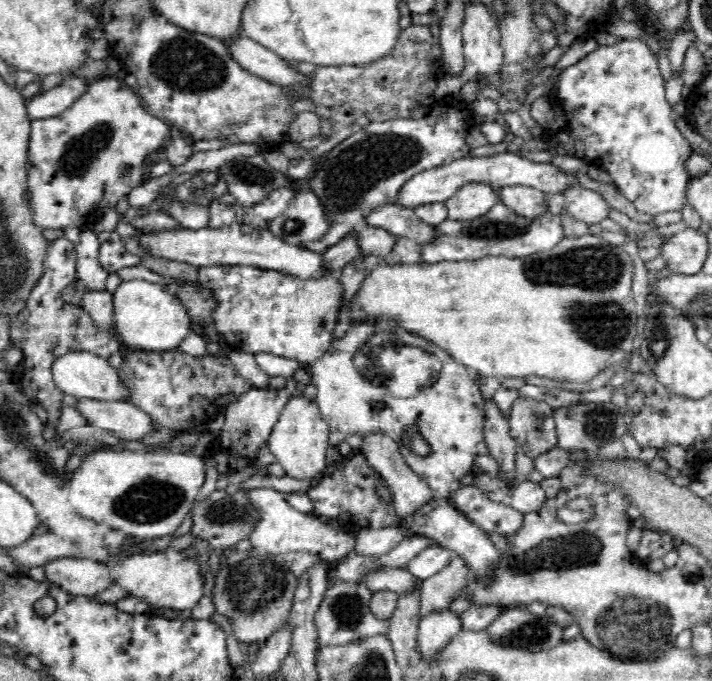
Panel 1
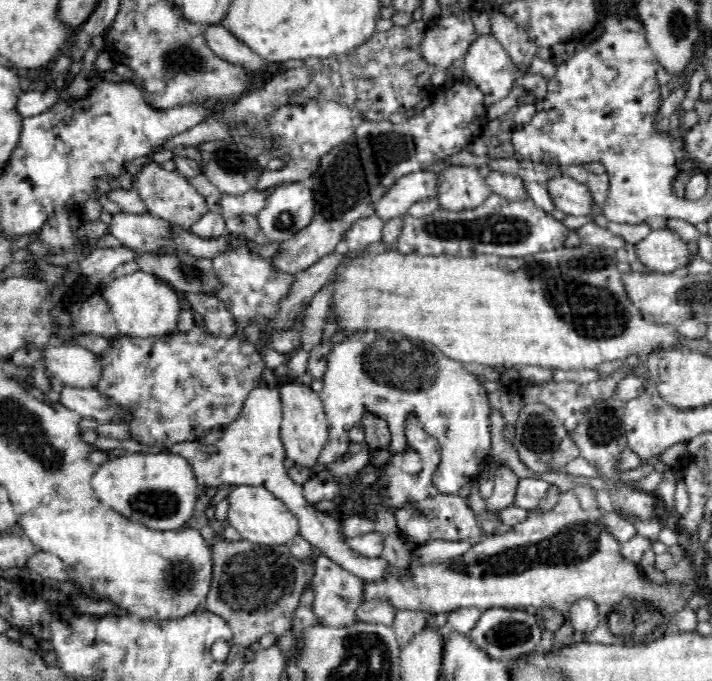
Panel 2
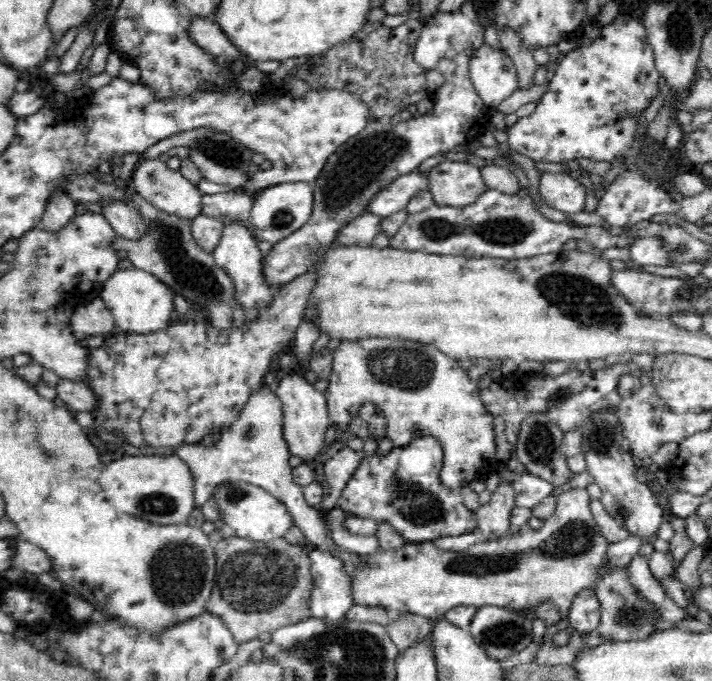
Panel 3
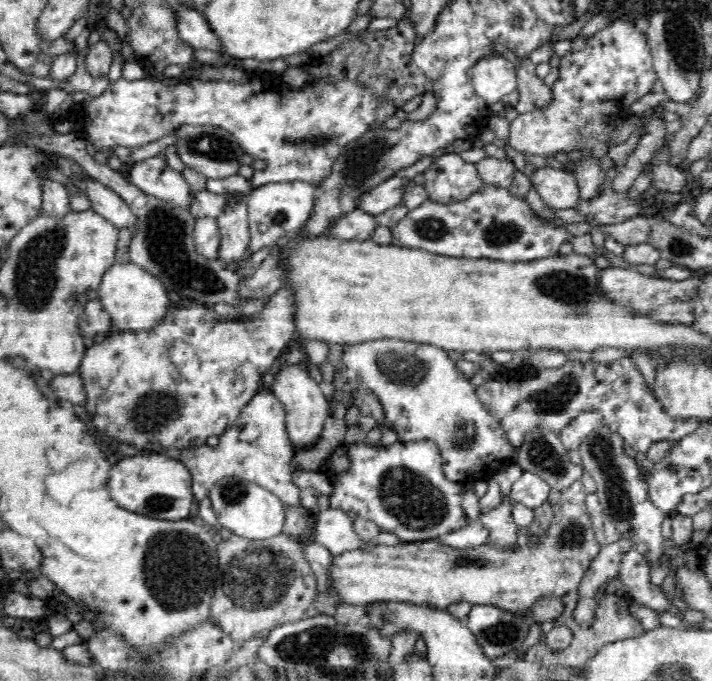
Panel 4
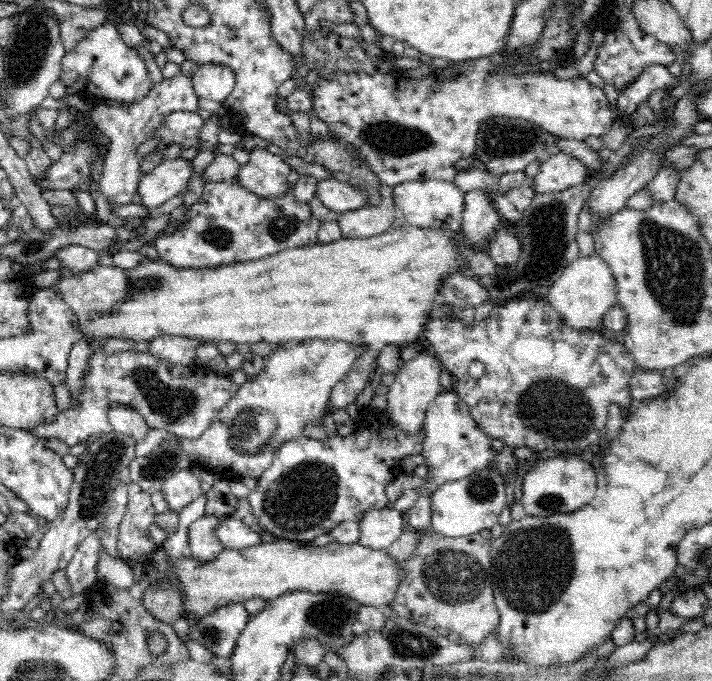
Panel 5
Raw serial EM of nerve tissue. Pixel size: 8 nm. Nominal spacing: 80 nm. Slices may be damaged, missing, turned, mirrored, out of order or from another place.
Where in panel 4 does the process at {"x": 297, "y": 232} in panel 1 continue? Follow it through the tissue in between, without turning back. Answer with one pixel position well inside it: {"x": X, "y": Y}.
{"x": 276, "y": 209}

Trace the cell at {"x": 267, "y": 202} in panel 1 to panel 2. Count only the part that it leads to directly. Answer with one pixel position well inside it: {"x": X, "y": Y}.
{"x": 241, "y": 214}

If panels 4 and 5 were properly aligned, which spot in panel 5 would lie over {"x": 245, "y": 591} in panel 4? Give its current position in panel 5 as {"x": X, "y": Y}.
{"x": 466, "y": 591}

